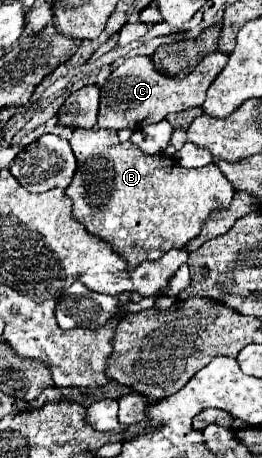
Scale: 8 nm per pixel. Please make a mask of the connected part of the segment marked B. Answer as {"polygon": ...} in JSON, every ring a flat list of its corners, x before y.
{"polygon":[[75,128,69,144,77,158,75,176,65,188,67,196,73,200,73,216,83,222,83,226,91,234,107,240,131,268,135,268,143,260,157,260,173,248,183,248,201,232,201,226,207,220,209,212,219,206,229,206,235,194,233,184,221,174,217,164,203,168,183,168,171,156,147,156,143,150,133,146,133,142,121,142,117,132,111,130]]}

